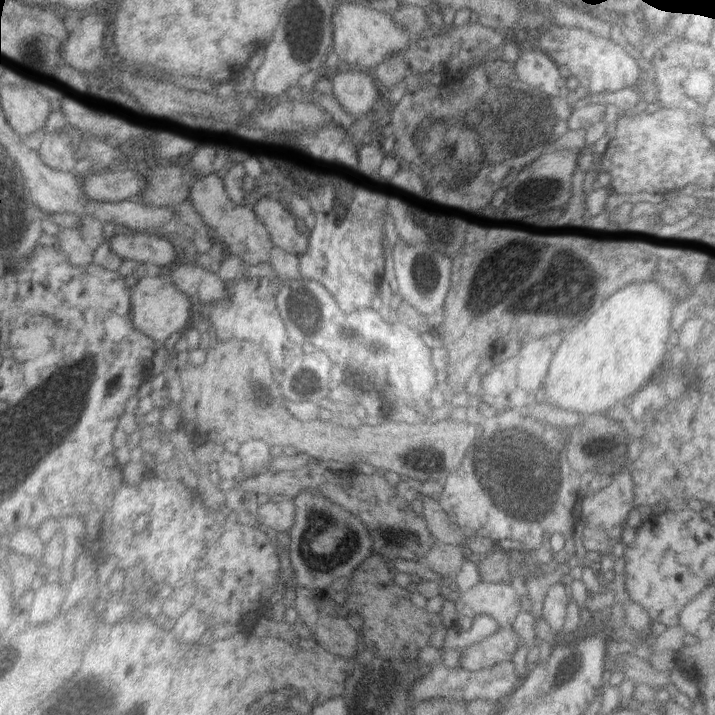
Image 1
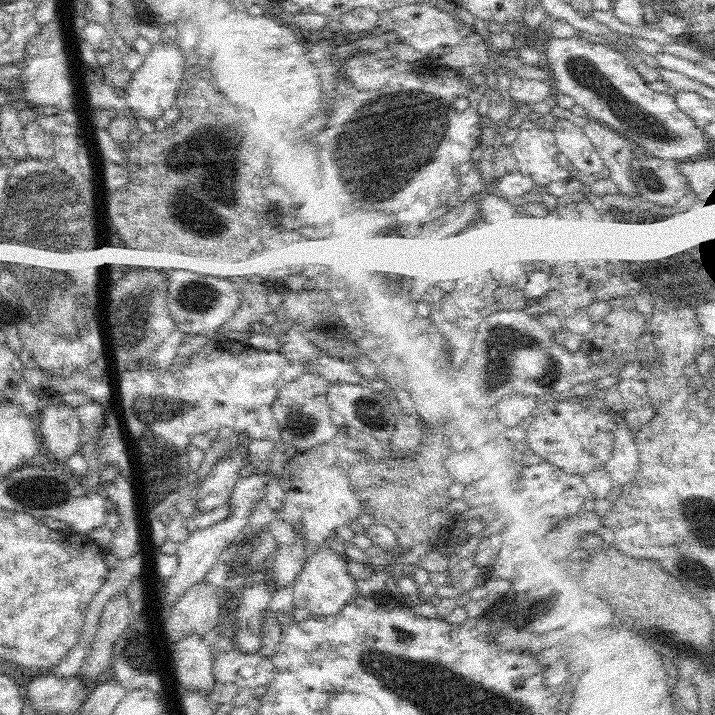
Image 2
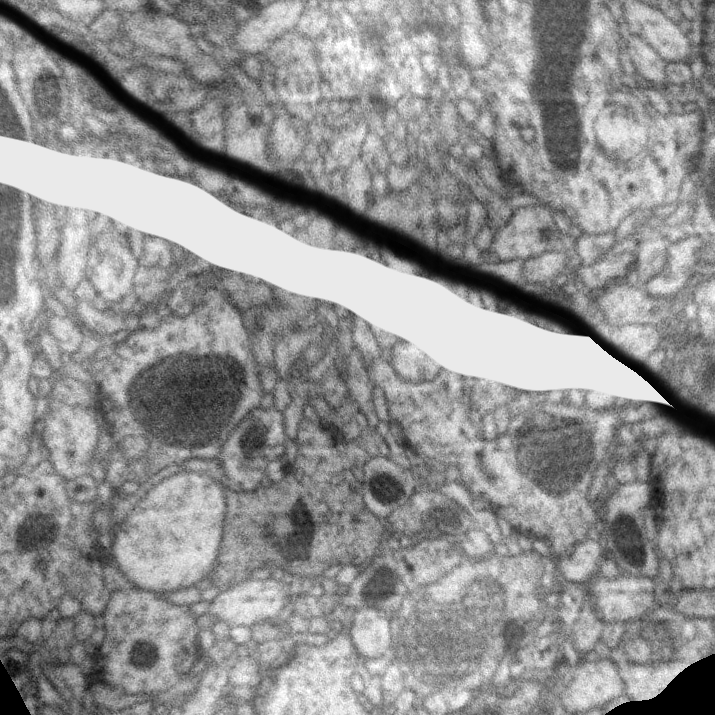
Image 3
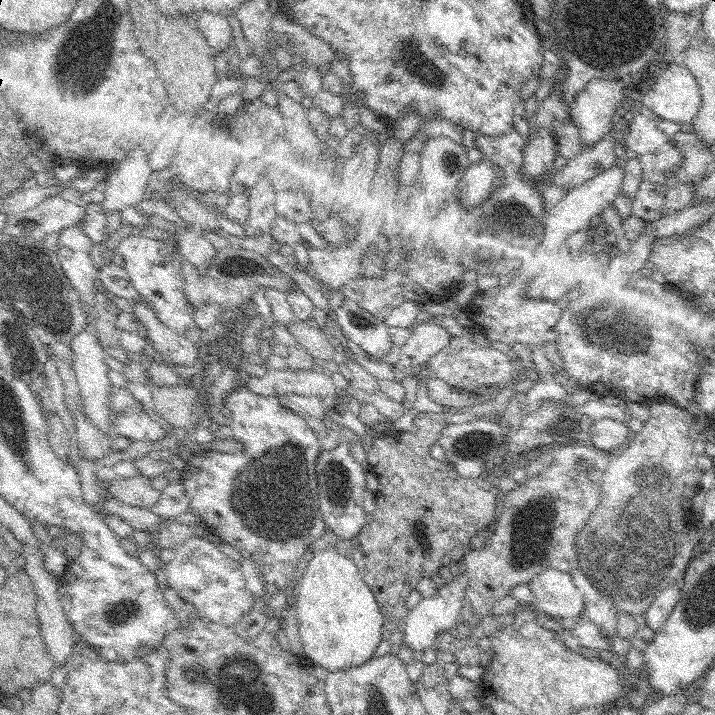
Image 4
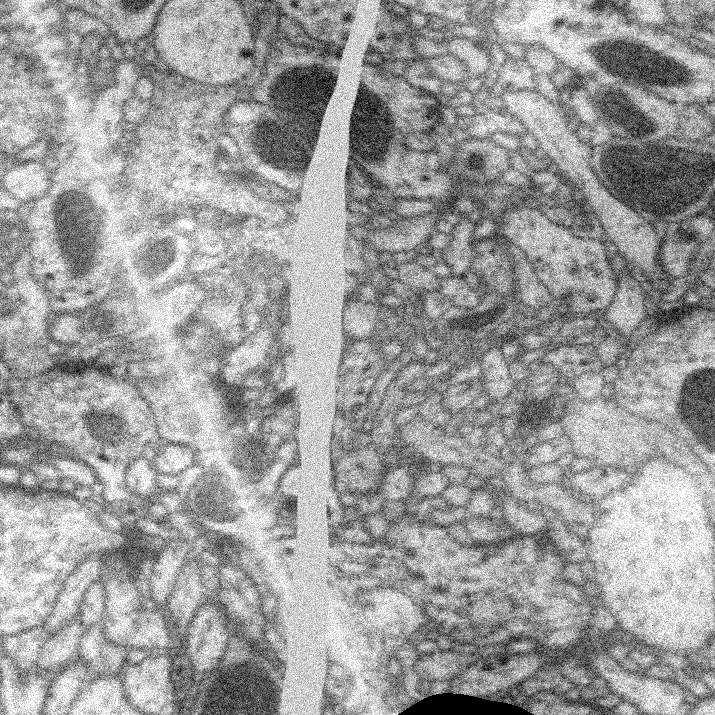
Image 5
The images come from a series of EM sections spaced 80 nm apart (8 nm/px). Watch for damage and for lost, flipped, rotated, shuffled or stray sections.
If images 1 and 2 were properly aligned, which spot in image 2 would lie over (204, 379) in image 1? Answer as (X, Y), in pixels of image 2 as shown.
(395, 530)

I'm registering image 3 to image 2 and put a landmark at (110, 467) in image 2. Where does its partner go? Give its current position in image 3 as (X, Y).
(578, 505)

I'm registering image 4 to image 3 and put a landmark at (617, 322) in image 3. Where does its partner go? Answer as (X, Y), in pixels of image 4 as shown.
(568, 196)

